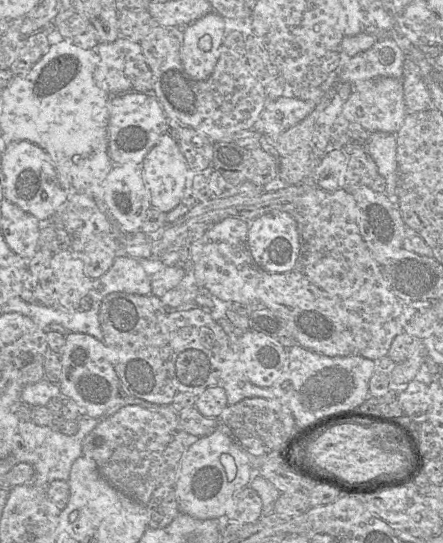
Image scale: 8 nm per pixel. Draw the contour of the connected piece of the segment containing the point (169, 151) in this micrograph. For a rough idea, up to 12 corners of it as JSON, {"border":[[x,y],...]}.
{"border":[[164,133],[141,168],[152,207],[181,203],[189,168]]}

